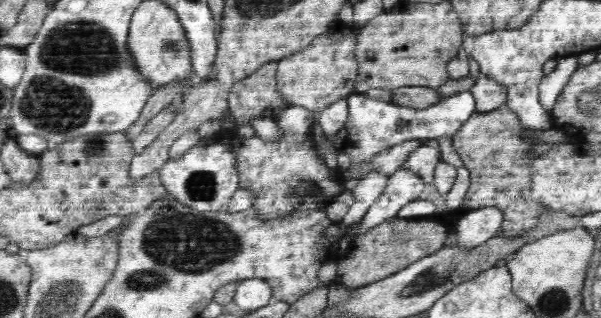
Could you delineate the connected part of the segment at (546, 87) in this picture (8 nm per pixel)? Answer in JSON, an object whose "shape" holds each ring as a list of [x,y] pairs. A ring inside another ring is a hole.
{"shape":[[[576,57],[557,58],[556,68],[541,81],[539,85],[539,101],[541,106],[551,112],[556,105],[558,95],[567,86],[567,82],[581,65]]]}

